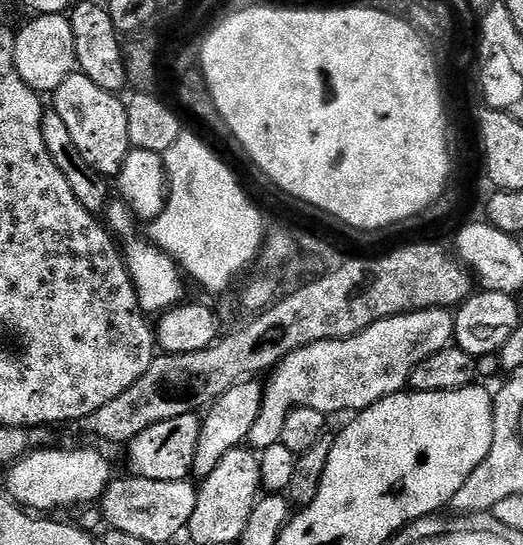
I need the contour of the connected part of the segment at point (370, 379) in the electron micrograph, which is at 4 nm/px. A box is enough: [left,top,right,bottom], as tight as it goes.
[248,309,455,451]

